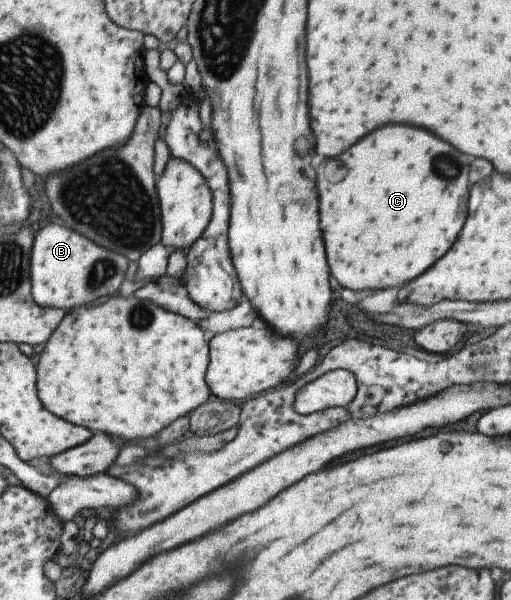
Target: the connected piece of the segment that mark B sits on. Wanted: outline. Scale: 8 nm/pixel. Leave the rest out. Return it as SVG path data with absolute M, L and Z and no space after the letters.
M63 224L39 228L33 236L29 256L30 294L37 306L65 311L73 306L91 304L97 298L111 296L117 289L125 288L123 276L128 260L107 248L97 248L97 244Z

